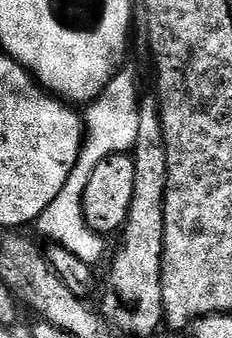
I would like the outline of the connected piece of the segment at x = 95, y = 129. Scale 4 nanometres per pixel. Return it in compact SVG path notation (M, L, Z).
M128 69L117 70L103 92L92 102L87 103L85 110L88 111L83 111L82 114L84 141L80 144L74 168L70 176L66 176L66 184L62 184L62 192L54 196L50 208L46 208L46 212L42 212L42 216L34 223L34 229L42 237L49 238L49 243L61 246L92 267L104 258L105 239L86 224L86 218L82 212L82 196L86 196L86 183L90 181L94 168L98 168L98 164L102 164L106 156L131 154L134 140L138 140L138 112L142 91L136 83L135 72Z

